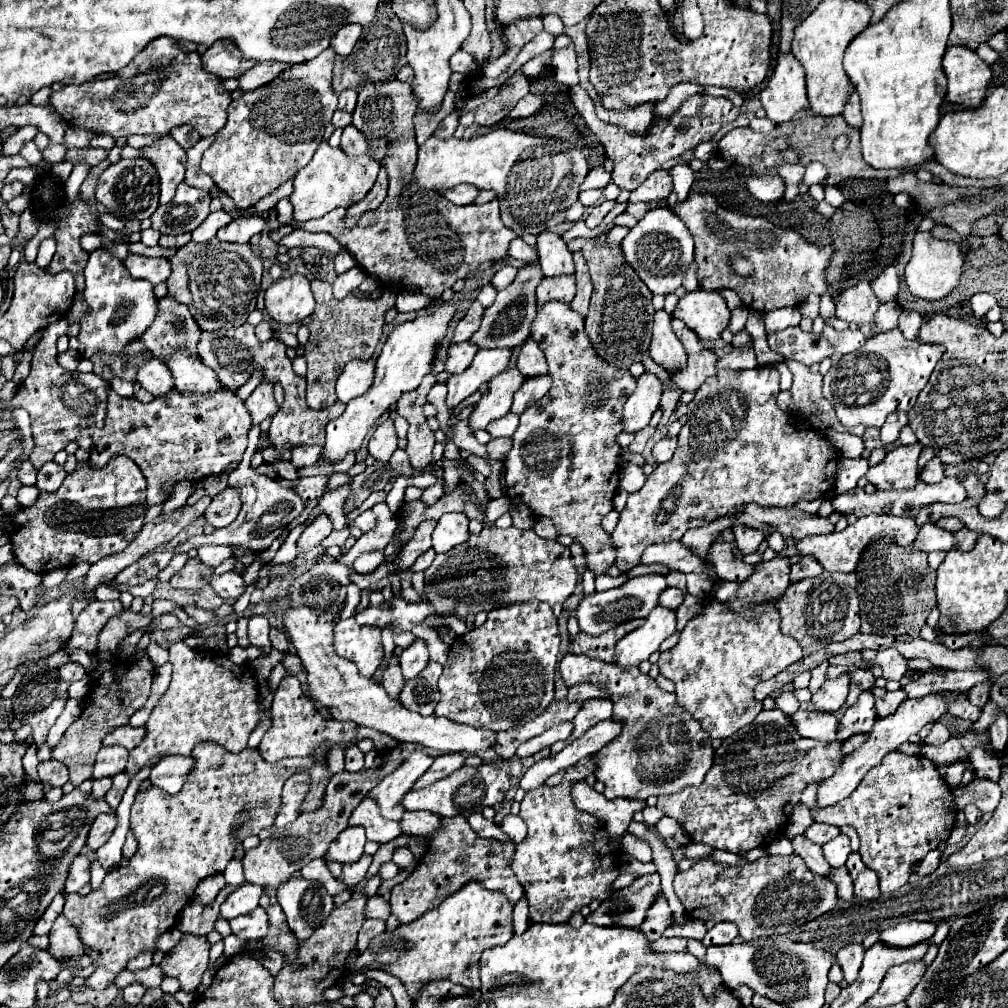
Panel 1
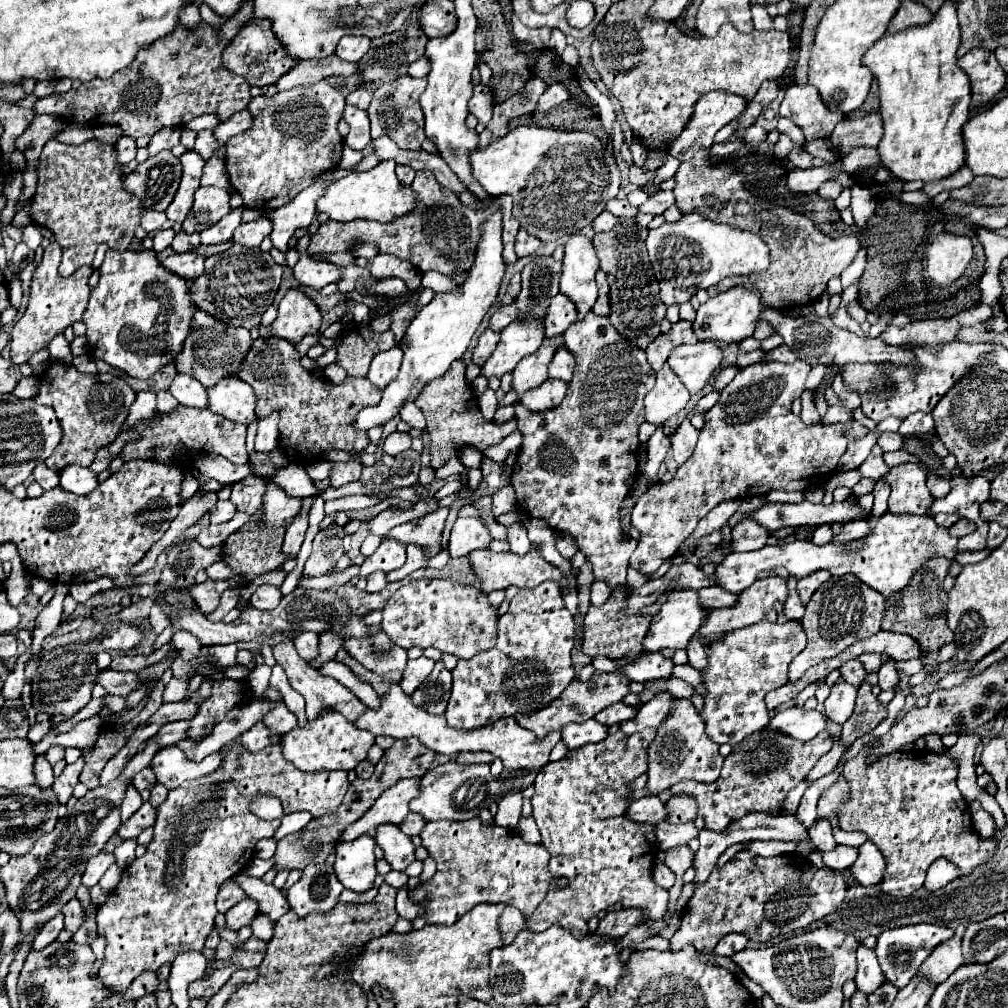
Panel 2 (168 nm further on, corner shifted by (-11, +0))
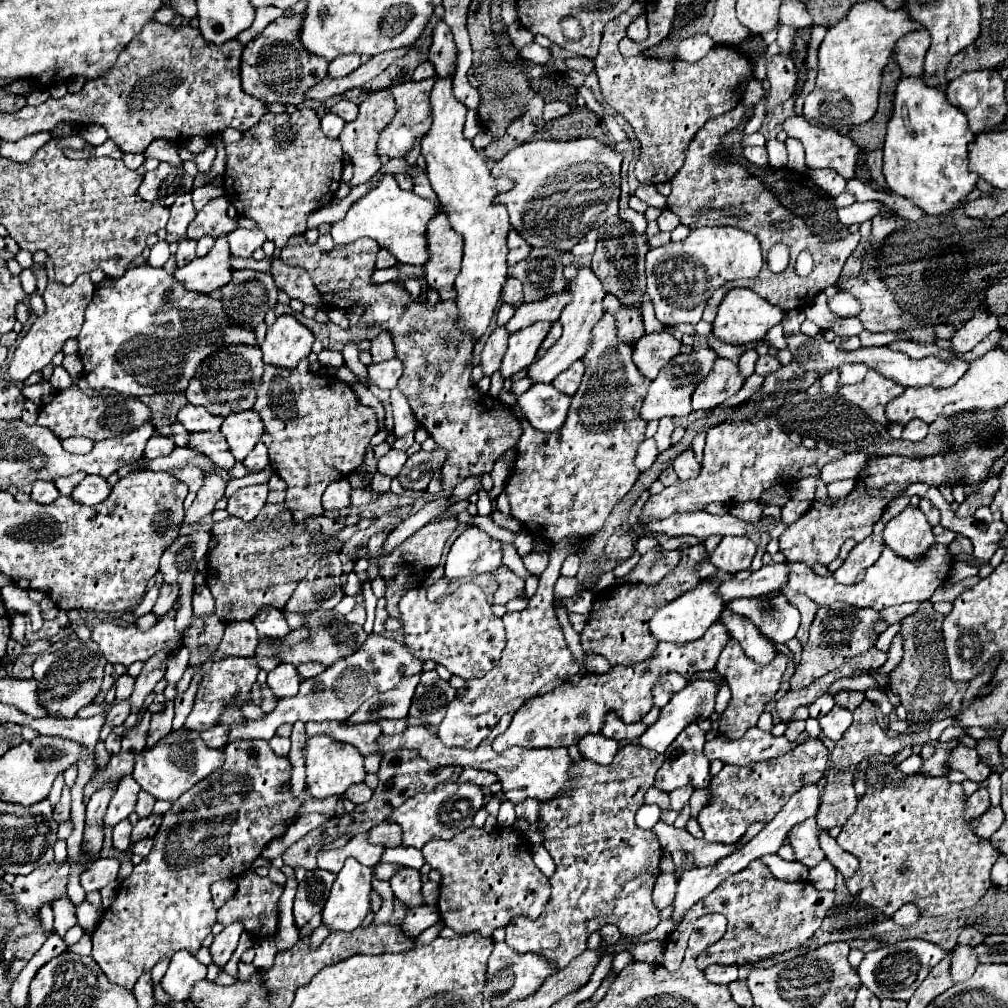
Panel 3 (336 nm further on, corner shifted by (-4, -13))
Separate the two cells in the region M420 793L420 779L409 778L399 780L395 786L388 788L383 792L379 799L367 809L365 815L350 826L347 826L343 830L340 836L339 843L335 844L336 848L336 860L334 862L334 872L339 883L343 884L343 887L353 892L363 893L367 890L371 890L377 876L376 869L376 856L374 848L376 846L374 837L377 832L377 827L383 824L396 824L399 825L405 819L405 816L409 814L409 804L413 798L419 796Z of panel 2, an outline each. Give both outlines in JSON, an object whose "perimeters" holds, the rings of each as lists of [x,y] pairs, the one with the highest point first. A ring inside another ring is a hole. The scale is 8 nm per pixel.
{"perimeters":[[[[419,778],[399,780],[395,786],[388,788],[379,796],[362,818],[343,830],[339,842],[352,842],[362,835],[375,837],[377,827],[383,824],[401,824],[409,814],[411,800],[419,796],[419,793]]],[[[362,835],[352,842],[335,844],[334,872],[339,883],[353,892],[371,890],[377,876],[374,837]]]]}

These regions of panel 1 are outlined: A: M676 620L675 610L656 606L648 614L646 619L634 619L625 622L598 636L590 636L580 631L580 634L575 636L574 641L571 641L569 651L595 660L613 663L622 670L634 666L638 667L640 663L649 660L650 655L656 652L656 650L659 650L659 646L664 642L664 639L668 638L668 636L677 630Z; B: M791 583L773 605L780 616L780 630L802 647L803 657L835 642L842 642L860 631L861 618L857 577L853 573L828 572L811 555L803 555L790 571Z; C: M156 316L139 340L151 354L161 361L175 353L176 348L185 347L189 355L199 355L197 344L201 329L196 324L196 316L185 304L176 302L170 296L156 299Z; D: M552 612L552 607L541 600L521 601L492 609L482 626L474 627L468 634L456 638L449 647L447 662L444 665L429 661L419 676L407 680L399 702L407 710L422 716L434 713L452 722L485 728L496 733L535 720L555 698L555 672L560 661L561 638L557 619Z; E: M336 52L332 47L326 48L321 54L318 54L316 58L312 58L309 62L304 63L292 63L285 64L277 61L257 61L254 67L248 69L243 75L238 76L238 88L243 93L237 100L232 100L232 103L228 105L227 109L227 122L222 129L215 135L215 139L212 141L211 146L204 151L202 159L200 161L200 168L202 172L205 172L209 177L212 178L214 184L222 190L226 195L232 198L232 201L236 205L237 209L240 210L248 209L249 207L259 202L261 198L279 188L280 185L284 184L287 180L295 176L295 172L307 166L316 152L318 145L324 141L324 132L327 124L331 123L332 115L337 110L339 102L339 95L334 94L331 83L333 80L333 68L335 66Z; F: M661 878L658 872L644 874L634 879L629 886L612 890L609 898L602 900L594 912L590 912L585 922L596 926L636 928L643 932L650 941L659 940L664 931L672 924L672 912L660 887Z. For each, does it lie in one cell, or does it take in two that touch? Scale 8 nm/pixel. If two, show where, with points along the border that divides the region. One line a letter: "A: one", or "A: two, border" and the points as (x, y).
A: two, border (643, 619), (637, 627), (626, 633), (614, 645), (612, 650), (613, 662)
B: two, border (823, 571), (815, 576), (808, 576), (791, 582)
C: one
D: two, border (443, 665), (441, 674), (436, 682), (438, 701), (433, 712)
E: two, border (290, 66), (281, 71), (270, 82), (243, 92)
F: two, border (661, 892), (647, 910), (639, 928)

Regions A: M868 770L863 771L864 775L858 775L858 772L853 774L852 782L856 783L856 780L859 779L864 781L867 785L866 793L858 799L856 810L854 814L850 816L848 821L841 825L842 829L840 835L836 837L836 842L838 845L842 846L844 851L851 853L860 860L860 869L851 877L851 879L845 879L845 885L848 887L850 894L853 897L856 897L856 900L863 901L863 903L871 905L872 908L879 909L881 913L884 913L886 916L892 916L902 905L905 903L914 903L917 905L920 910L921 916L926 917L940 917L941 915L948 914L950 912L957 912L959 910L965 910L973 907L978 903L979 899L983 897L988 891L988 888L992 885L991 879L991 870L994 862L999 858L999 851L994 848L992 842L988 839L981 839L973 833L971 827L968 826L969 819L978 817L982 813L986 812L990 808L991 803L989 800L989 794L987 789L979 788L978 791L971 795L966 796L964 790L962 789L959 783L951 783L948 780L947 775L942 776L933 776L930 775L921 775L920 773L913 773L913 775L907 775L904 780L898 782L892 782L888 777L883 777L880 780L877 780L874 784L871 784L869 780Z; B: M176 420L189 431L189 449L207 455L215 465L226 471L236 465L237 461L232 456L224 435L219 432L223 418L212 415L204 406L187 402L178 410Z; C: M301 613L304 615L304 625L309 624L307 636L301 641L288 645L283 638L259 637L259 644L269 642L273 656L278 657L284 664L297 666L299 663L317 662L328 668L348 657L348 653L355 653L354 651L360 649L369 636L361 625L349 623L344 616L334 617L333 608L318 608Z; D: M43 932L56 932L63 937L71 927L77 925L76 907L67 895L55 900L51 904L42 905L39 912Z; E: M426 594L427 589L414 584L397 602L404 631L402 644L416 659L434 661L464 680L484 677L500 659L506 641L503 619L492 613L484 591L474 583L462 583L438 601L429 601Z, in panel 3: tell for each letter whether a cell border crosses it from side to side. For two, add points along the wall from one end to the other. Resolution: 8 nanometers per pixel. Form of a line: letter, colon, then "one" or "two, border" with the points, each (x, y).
A: one
B: two, border (189, 432), (197, 430), (218, 432)
C: one
D: two, border (51, 904), (52, 918), (53, 931)
E: one

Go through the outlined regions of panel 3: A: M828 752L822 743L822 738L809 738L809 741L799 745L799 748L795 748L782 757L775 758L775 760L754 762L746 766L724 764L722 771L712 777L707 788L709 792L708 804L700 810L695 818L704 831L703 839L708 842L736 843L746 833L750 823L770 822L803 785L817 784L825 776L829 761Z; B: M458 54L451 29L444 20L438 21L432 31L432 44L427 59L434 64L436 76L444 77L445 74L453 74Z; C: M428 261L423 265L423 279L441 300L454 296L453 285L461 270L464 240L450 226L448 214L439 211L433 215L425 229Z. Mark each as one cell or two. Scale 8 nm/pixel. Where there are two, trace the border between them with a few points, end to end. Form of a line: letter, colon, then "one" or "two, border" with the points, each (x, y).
A: one
B: one
C: one

